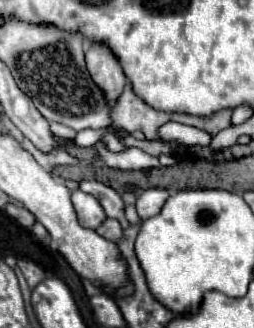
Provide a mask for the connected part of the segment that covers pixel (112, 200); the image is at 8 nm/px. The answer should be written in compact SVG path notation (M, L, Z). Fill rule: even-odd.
M81 181L79 189L93 195L101 203L101 207L103 207L103 211L105 211L105 215L109 219L117 219L117 221L125 223L125 213L123 213L125 203L123 203L121 195L113 187L107 187L107 185L99 183L99 181Z

